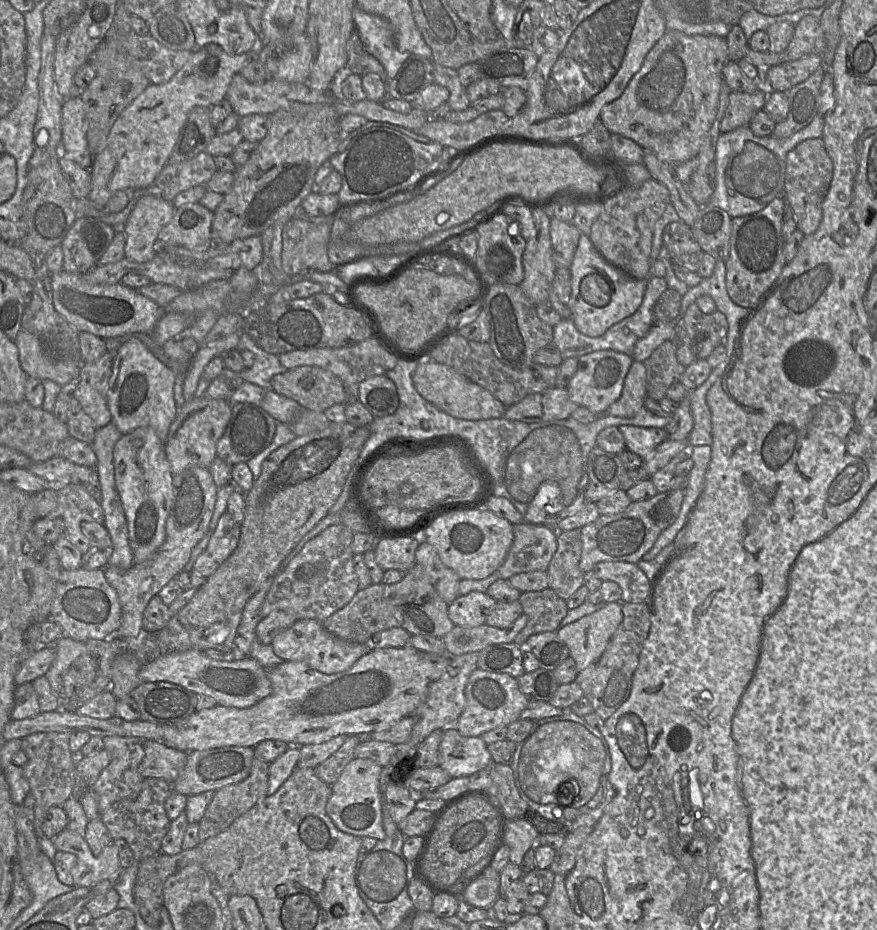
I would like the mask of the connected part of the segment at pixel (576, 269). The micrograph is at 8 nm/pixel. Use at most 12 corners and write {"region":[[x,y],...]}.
{"region":[[581,234],[570,266],[571,319],[589,337],[634,314],[651,261],[636,279]]}

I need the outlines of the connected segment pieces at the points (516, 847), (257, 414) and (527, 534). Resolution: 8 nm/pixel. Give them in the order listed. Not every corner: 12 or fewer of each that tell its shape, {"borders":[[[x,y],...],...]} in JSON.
{"borders":[[[524,818],[503,821],[509,862],[520,865],[538,841]],[[231,405],[217,457],[234,466],[270,445],[277,421],[259,405]],[[513,525],[513,542],[498,579],[546,571],[558,531],[548,525]]]}

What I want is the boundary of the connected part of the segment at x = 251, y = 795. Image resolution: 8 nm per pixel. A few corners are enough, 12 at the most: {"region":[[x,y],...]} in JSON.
{"region":[[269,764],[246,779],[215,791],[199,842],[226,830],[267,796]]}

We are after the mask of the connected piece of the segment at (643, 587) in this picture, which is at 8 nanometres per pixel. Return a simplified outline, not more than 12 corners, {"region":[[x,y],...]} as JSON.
{"region":[[603,561],[592,570],[616,582],[621,603],[646,602],[650,581],[637,564]]}

